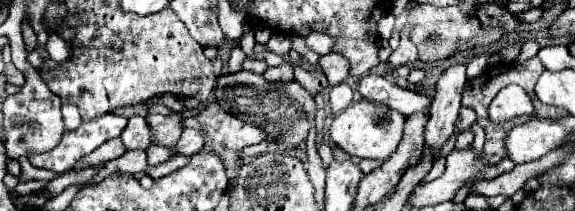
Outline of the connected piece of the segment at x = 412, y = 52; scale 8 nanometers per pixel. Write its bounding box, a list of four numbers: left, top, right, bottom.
[390,26,418,68]

